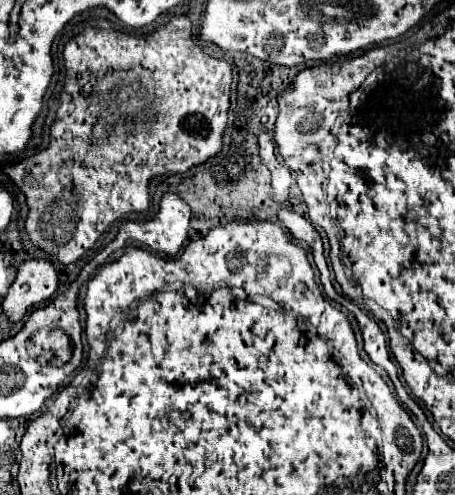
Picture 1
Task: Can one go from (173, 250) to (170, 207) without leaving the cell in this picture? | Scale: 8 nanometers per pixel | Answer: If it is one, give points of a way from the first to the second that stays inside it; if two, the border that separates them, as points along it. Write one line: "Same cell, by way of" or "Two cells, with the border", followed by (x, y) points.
Same cell, by way of (175, 228)

